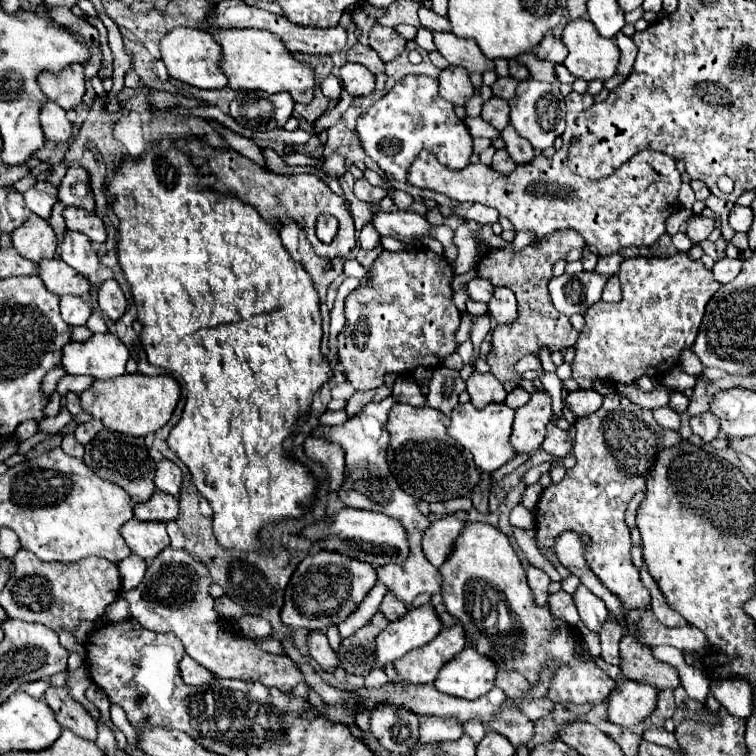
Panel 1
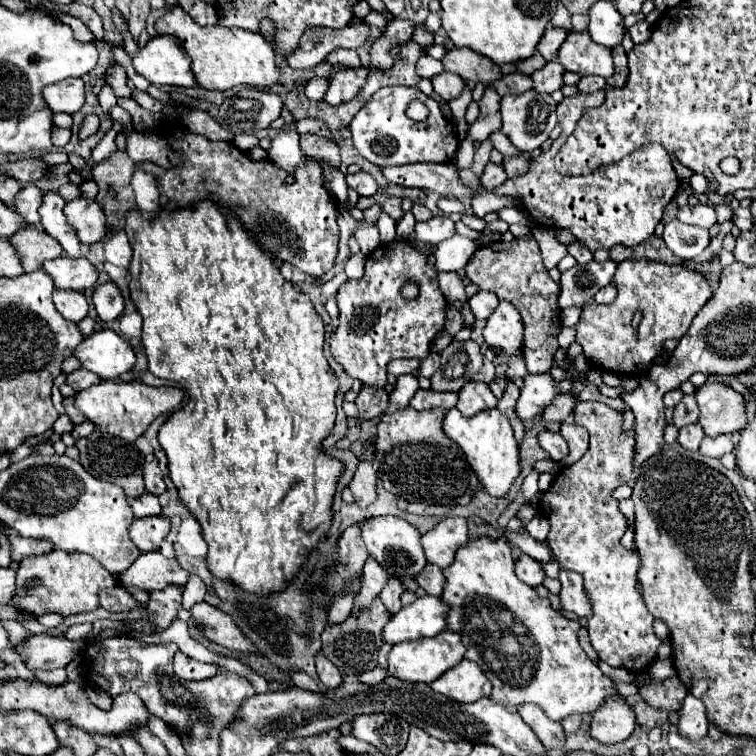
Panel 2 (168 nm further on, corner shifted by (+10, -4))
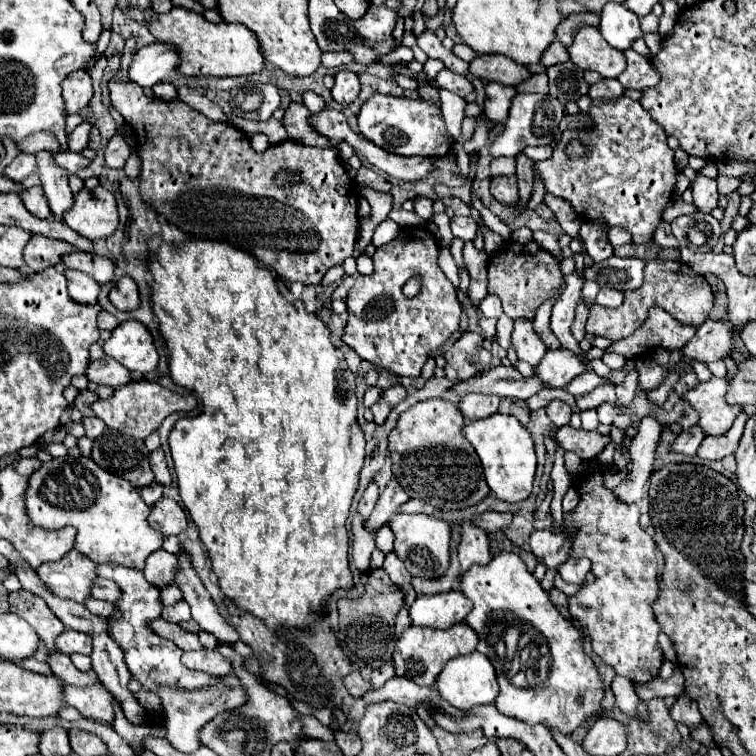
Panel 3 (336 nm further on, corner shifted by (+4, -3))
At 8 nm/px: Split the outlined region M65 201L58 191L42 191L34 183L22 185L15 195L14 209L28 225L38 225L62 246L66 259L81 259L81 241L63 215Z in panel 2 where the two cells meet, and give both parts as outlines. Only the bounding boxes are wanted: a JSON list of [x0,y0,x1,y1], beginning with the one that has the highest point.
[[14,183,44,225],[38,191,81,259]]

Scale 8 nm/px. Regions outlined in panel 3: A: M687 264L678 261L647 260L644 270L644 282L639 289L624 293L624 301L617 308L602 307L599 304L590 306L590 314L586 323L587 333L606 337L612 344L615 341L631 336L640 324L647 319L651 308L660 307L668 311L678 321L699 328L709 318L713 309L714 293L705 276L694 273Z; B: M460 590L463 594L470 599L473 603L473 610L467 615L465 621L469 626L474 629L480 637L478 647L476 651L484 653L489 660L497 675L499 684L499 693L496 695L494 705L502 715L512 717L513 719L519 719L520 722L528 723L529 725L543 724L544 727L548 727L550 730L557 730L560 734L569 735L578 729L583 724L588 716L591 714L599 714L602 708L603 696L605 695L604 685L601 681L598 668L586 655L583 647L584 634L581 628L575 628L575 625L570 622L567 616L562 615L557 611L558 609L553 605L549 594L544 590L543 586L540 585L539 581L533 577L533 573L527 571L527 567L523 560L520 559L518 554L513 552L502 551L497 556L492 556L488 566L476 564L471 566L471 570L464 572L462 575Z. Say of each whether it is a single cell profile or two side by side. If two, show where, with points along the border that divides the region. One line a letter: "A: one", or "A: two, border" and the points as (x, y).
A: one
B: one

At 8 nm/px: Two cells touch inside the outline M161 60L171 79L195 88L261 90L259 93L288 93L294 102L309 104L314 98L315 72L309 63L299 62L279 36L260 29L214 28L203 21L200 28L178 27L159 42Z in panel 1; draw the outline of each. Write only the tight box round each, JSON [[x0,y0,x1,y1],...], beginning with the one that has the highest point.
[[200,21,315,104],[159,27,227,89]]

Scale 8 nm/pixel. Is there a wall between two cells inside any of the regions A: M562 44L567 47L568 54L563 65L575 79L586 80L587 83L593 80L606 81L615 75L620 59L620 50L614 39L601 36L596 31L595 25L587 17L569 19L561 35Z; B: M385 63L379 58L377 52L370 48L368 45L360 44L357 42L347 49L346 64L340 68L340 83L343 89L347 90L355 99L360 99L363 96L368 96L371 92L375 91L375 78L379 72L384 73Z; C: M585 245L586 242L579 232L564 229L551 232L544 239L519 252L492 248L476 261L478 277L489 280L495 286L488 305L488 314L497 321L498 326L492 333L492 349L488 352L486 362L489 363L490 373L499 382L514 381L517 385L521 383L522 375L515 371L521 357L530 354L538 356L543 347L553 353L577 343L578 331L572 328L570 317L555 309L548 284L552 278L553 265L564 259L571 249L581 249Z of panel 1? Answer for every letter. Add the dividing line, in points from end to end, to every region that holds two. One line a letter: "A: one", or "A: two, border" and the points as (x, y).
A: one
B: two, border (346, 62), (360, 63), (375, 74)
C: two, border (495, 287), (505, 286), (512, 291), (518, 314), (512, 323), (498, 325)

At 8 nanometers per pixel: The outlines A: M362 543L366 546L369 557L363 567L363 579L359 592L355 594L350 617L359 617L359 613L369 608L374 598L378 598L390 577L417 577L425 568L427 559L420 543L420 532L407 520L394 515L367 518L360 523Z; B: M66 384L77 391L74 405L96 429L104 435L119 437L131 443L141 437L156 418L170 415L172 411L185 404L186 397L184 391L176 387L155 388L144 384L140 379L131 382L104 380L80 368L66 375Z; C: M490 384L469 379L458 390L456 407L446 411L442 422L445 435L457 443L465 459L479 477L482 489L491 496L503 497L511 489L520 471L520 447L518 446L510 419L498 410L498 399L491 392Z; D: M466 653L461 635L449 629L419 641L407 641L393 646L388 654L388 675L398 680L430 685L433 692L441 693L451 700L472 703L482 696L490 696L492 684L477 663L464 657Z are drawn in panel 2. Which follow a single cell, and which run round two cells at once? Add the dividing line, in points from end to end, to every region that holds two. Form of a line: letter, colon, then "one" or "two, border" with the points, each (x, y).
A: two, border (369, 556), (380, 565), (390, 576)
B: two, border (102, 381), (89, 386), (77, 392)
C: two, border (456, 406), (466, 416), (474, 415), (482, 409), (495, 407)
D: two, border (464, 657), (446, 670), (429, 684)

